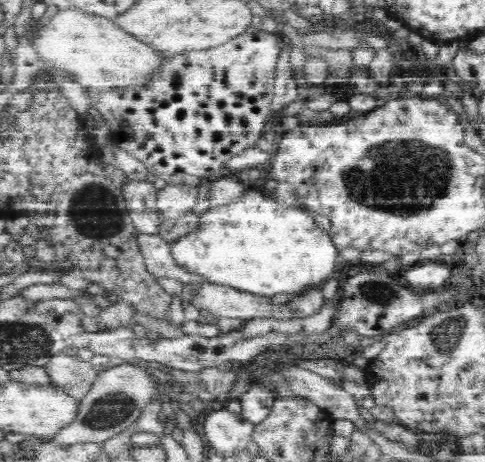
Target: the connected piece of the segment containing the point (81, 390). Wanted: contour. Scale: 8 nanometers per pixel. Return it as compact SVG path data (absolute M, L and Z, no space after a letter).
M61 352L55 354L50 362L45 364L43 370L50 384L76 400L87 394L99 374L99 369L95 369L89 362Z

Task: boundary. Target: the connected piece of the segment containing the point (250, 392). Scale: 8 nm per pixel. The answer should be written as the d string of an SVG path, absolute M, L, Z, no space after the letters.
M248 384L244 388L240 399L242 406L242 414L240 416L252 424L260 424L270 416L276 400L274 391L267 390L261 385Z

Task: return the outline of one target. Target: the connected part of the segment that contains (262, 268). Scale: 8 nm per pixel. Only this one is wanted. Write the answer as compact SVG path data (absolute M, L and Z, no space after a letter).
M264 190L246 191L240 198L235 198L232 204L203 212L198 230L171 243L171 253L178 264L199 274L204 281L269 298L275 294L287 294L292 299L300 292L303 295L321 289L325 282L334 278L343 263L339 247L334 246L326 230L316 226L316 220L308 212L276 202Z

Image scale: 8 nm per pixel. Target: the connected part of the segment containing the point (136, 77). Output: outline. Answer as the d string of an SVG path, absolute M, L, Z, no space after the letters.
M58 7L56 14L45 24L37 23L28 33L28 39L48 68L70 74L72 80L95 92L140 82L161 62L156 53L118 30L109 18L76 7Z

